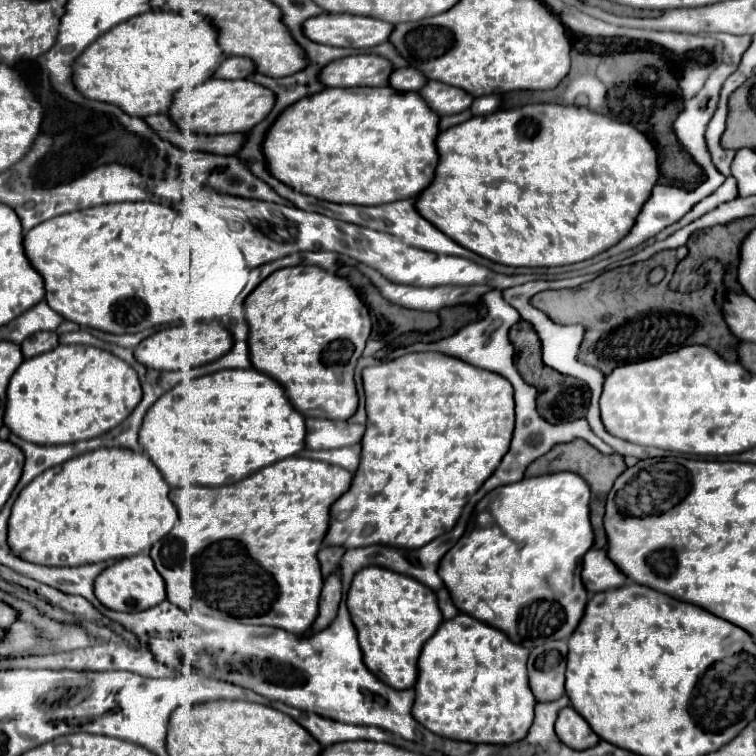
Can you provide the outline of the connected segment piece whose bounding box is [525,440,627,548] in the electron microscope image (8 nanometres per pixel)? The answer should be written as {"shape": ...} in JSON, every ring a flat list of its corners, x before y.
{"shape":[[573,440,567,444,557,444,549,454,537,458,533,464,529,464,529,468,525,470,525,478,533,478,533,476,541,476,541,474,555,474,555,472,575,472,579,474,591,488,591,524,593,524,593,532,595,532,595,548,605,548,605,530,601,526,601,518,605,512,605,498,607,492,611,490,615,478,619,474,625,472,625,462,623,456,611,454,605,456,599,450,595,450,593,446,589,446,585,440]]}

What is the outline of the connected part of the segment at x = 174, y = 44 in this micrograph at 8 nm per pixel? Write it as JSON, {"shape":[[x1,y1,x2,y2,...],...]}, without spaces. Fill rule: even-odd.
{"shape":[[139,14,117,24,87,46,73,62,71,82,85,98,113,104,129,116,147,118,151,114,165,114,169,110,169,98,181,86,195,86,213,76,223,58,215,32,201,14]]}

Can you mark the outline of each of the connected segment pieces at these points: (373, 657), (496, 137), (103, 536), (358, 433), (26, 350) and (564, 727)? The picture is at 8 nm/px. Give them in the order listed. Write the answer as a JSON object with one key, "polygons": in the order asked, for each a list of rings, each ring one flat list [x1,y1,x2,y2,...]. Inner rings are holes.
{"polygons":[[[367,566,359,570,351,582,347,592,347,608,357,630,363,662,369,672,395,690,413,688,423,642,435,634,443,620,433,590,409,576,379,566]],[[527,104,527,106,511,108,511,110,497,110,487,116,475,116,463,124,443,130,437,136,437,152,439,152,439,166,435,172,435,184,429,184,417,196,417,200,415,200,417,212,423,218,427,218,427,222,437,226,437,230,441,230,445,236,453,238,453,242,457,242,459,246,465,246,491,262,497,262,503,266,513,266,513,268,517,268,517,266,543,268,543,266,575,264,575,262,597,256,599,252,607,250,609,246,615,246,617,240,621,240,631,230,637,214,641,212,641,206,645,204,645,198,649,198,649,194,659,178,657,152,645,134,641,134,639,130,635,130,629,124,621,124,607,116,593,114,587,108,561,106,561,104]],[[121,448,85,452,55,468,45,470,21,490,7,522,7,544,11,552,21,560,57,568,121,560,150,550,155,568,161,574,161,564,157,560,161,538,169,534,171,528,175,528,175,522,179,522,179,510,169,498,171,488,173,486,165,484,161,472,153,466,153,462,149,462,149,458,145,458,145,454]],[[305,418,307,434,305,446,309,450,333,450,361,442,365,426,341,420,323,420,323,418]],[[55,332,33,334,21,344,21,354,23,354,23,358,33,358,37,354,43,354,43,352,57,348,57,344,59,344,59,336]],[[563,708,557,722,555,722,555,732,559,740,573,748,573,750,587,750,593,748,601,738,591,730,591,726,571,708]]]}

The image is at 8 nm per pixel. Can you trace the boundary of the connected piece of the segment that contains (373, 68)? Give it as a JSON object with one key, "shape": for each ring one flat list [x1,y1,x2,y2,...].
{"shape":[[353,54,329,62,321,70,321,84,327,88,351,88,351,86,387,86,387,78,393,72,391,64,375,54]]}

